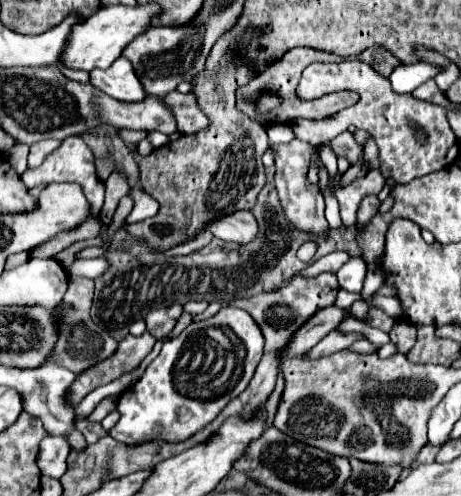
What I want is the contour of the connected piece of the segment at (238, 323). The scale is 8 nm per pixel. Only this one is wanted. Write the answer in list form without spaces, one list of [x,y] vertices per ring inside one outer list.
[[[221,307],[221,311],[211,319],[191,323],[179,337],[163,343],[161,353],[145,369],[141,379],[121,393],[117,403],[117,411],[121,417],[117,425],[109,431],[109,435],[123,445],[141,445],[145,441],[165,441],[165,443],[187,441],[205,425],[209,425],[235,395],[247,389],[261,355],[263,355],[263,333],[259,333],[259,325],[255,325],[255,321],[251,321],[249,313],[243,309]]]

